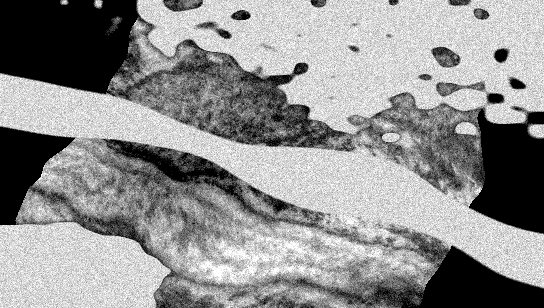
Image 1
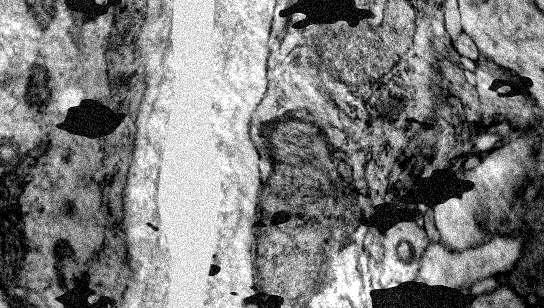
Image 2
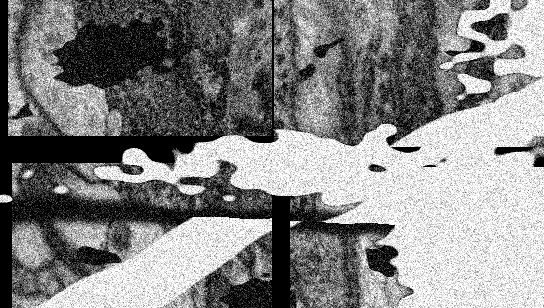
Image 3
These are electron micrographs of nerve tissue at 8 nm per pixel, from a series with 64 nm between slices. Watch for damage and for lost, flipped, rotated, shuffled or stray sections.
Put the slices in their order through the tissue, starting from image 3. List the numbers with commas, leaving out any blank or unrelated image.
3, 1, 2

